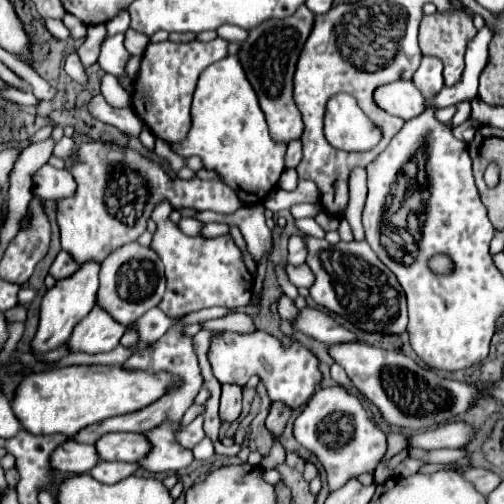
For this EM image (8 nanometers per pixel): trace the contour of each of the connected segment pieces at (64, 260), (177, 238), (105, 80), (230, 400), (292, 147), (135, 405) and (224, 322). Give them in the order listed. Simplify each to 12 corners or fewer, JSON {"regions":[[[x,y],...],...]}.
{"regions":[[[61,250],[49,274],[63,280],[77,272],[71,256]],[[167,200],[149,248],[167,280],[157,304],[177,317],[245,306],[253,274],[229,234],[185,236]],[[105,74],[101,94],[113,108],[127,108],[131,96],[115,76]],[[223,384],[219,418],[231,424],[241,414],[241,386]],[[291,142],[285,154],[285,166],[297,168],[301,162],[301,142]],[[121,366],[27,376],[11,408],[29,432],[141,410],[183,378]],[[229,314],[207,320],[203,330],[251,332],[253,322],[247,314]]]}

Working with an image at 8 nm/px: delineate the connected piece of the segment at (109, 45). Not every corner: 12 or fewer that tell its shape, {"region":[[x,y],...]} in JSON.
{"region":[[123,34],[101,44],[99,64],[125,64]]}

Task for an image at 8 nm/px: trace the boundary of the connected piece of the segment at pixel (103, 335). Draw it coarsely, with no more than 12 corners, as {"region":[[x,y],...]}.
{"region":[[93,308],[69,338],[69,352],[119,346],[125,326]]}

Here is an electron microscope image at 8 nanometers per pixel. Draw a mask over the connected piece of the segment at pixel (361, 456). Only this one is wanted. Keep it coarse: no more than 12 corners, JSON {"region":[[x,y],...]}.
{"region":[[321,388],[293,436],[323,464],[329,494],[373,474],[385,434],[361,400]]}

